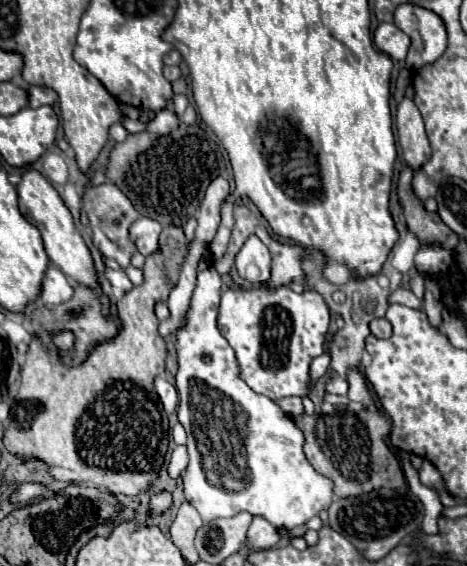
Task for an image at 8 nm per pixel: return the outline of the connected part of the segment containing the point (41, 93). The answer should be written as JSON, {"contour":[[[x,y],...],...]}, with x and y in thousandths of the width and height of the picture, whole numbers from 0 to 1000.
{"contour":[[[62,152],[62,187],[66,191],[84,191],[92,184],[118,184],[122,177],[122,163],[96,152]]]}

